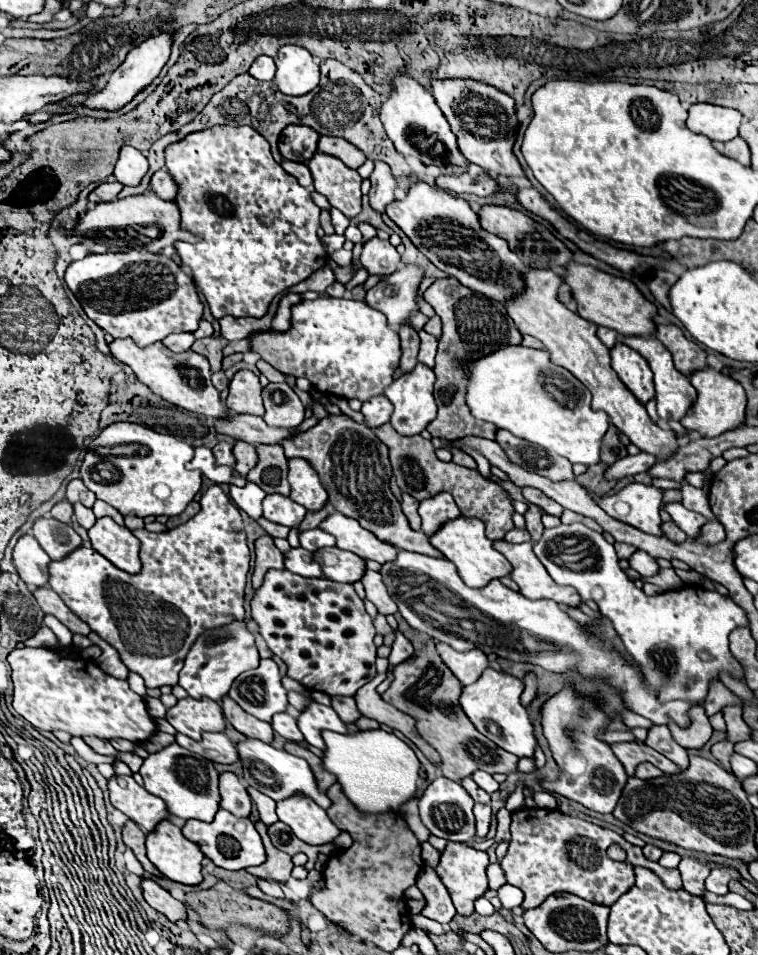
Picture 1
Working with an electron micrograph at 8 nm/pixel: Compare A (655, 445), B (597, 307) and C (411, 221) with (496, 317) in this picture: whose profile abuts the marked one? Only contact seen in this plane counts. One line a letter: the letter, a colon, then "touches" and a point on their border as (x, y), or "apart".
A: touches (512, 319)
B: apart
C: touches (475, 291)

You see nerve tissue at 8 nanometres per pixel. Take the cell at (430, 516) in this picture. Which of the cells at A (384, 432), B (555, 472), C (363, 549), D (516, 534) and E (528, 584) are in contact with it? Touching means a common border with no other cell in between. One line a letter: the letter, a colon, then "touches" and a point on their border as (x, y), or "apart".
A: touches (452, 498)
B: apart
C: apart
D: apart
E: apart

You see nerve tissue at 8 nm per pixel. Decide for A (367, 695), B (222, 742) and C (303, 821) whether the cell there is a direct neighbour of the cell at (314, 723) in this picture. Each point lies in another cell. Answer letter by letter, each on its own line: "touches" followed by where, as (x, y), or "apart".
A: apart
B: apart
C: apart

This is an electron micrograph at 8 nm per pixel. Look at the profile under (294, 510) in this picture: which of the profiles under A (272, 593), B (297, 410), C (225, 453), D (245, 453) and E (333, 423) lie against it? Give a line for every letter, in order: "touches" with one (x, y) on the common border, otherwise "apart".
A: apart
B: apart
C: apart
D: apart
E: apart

